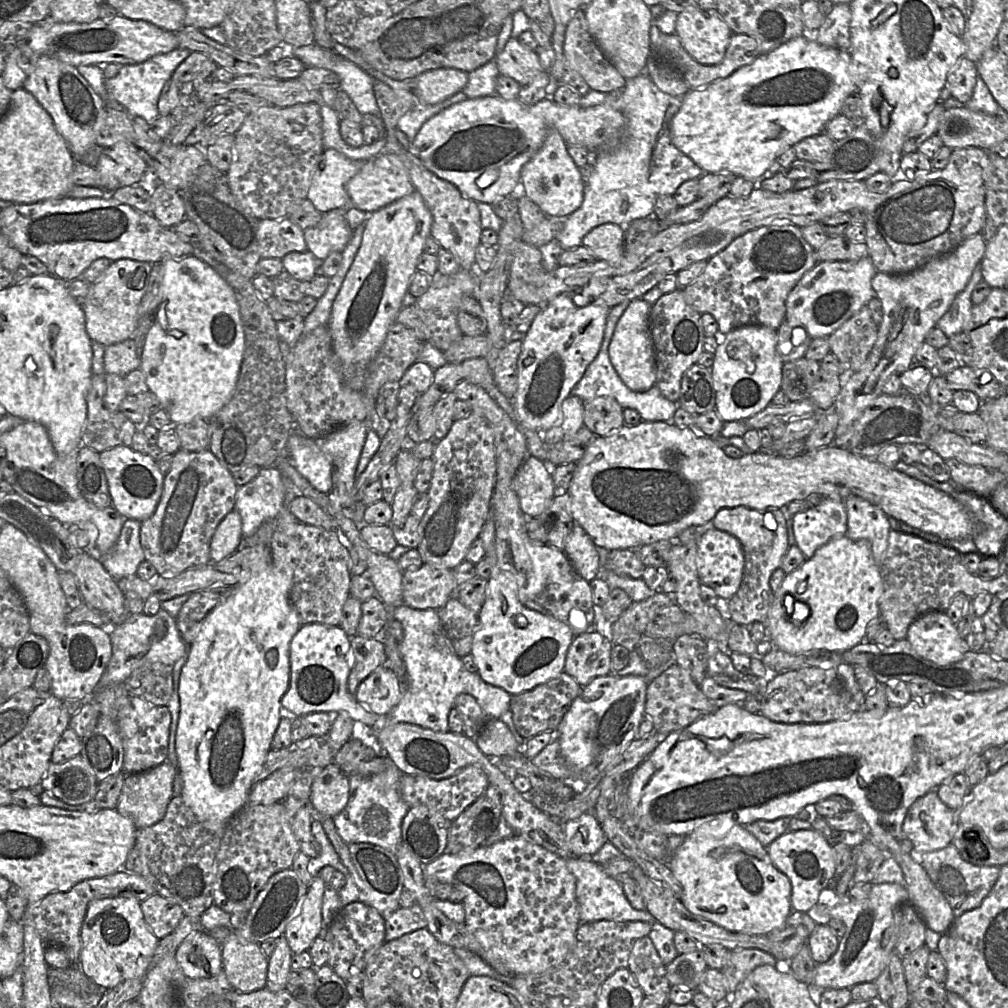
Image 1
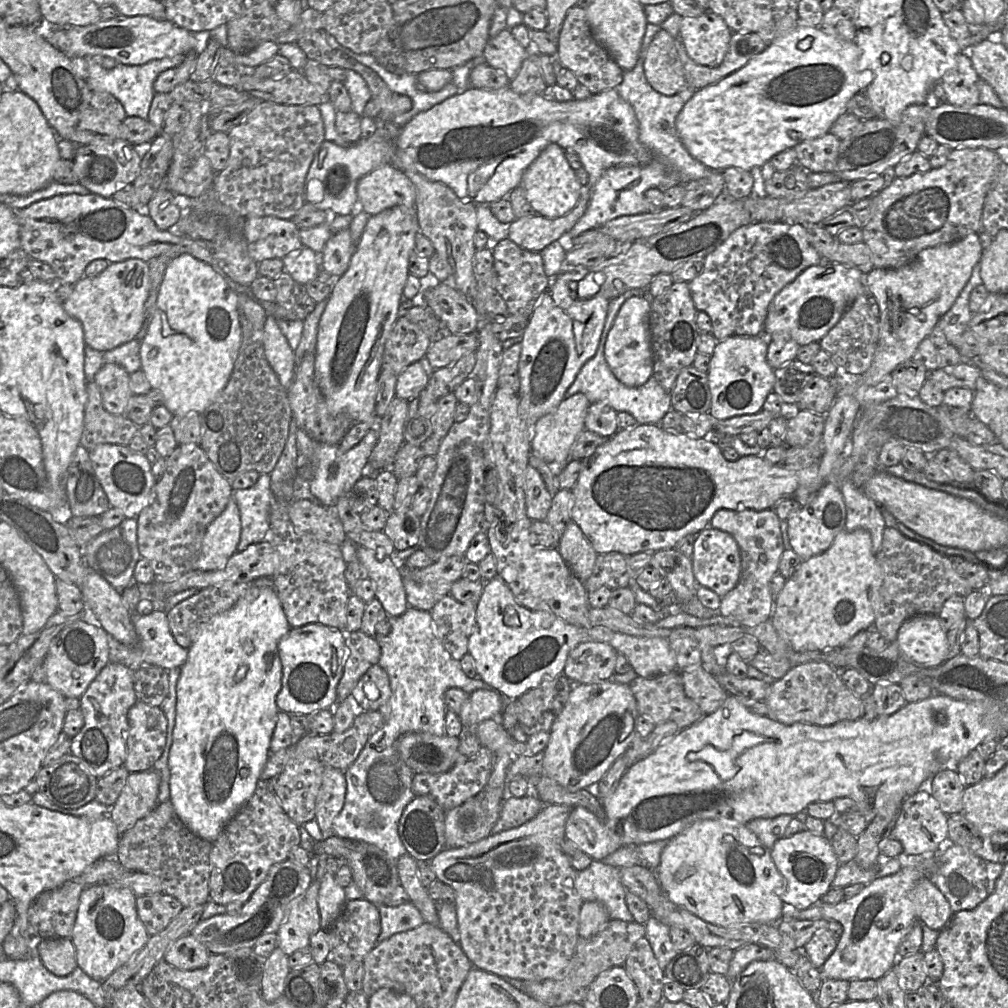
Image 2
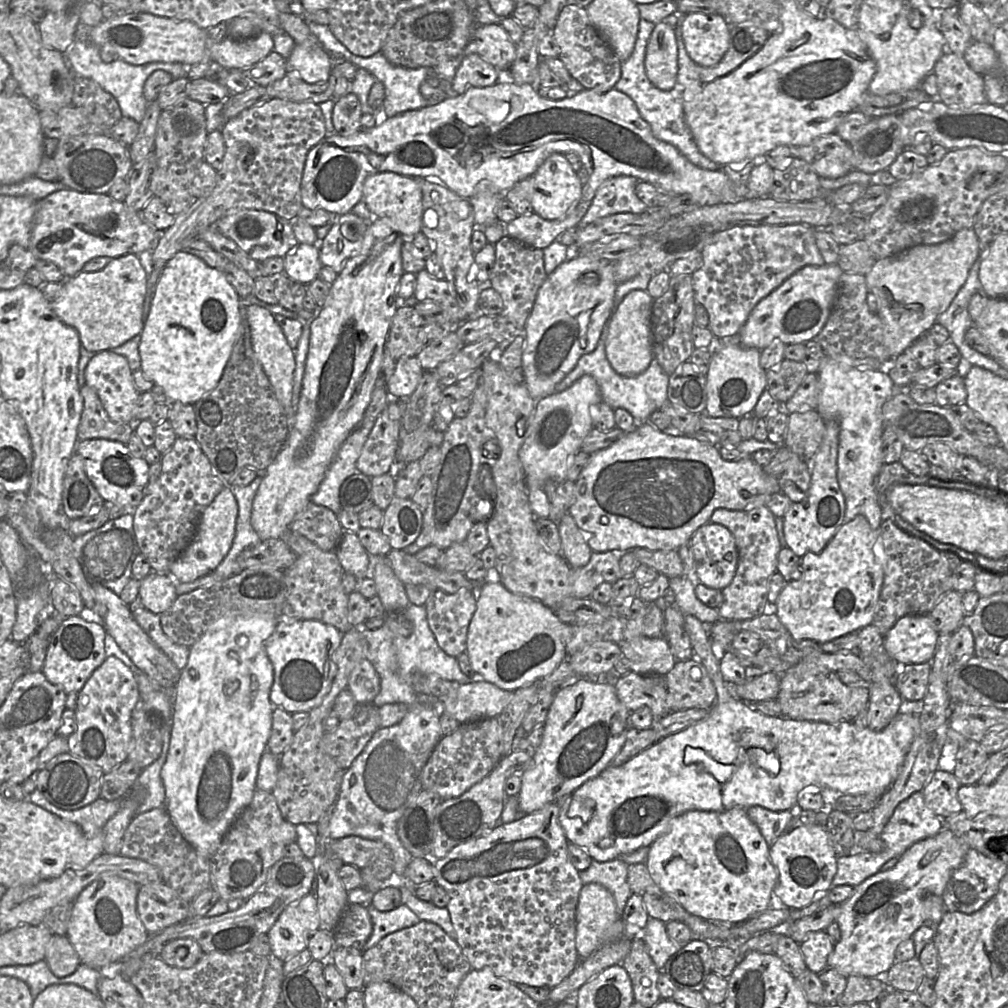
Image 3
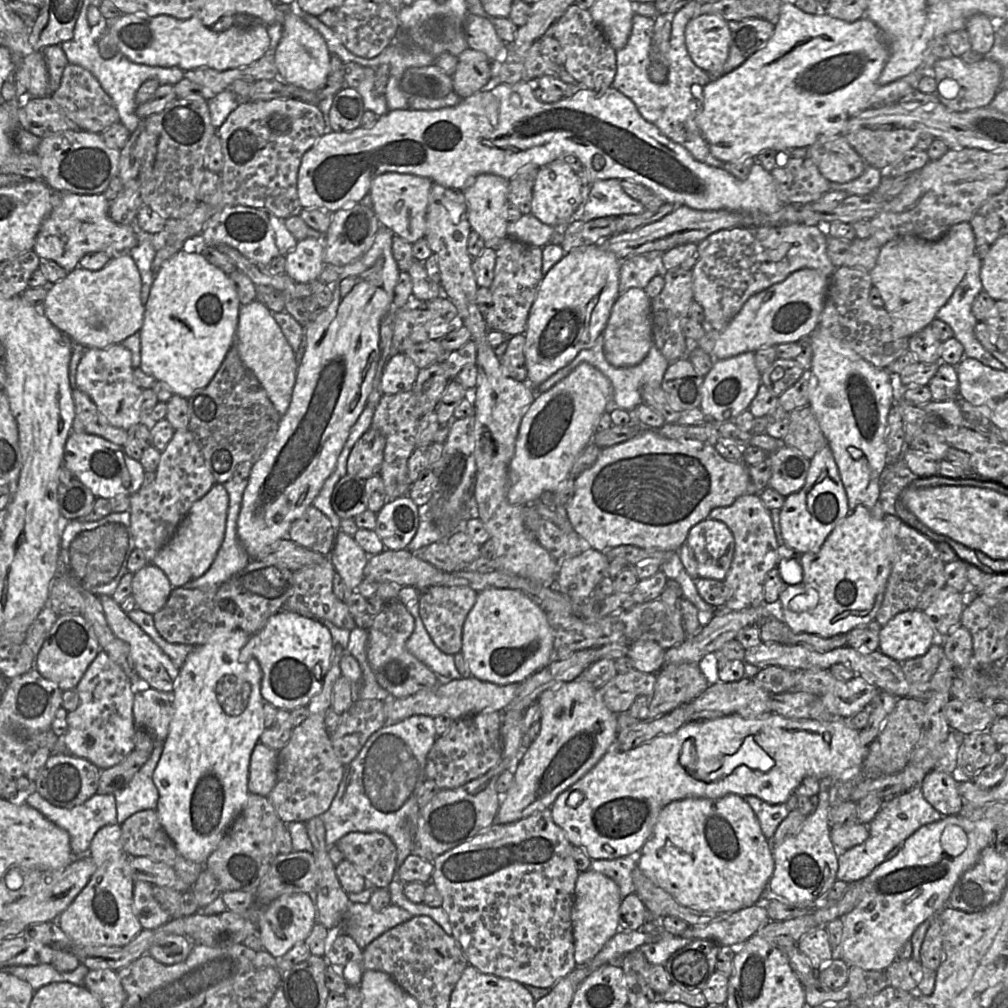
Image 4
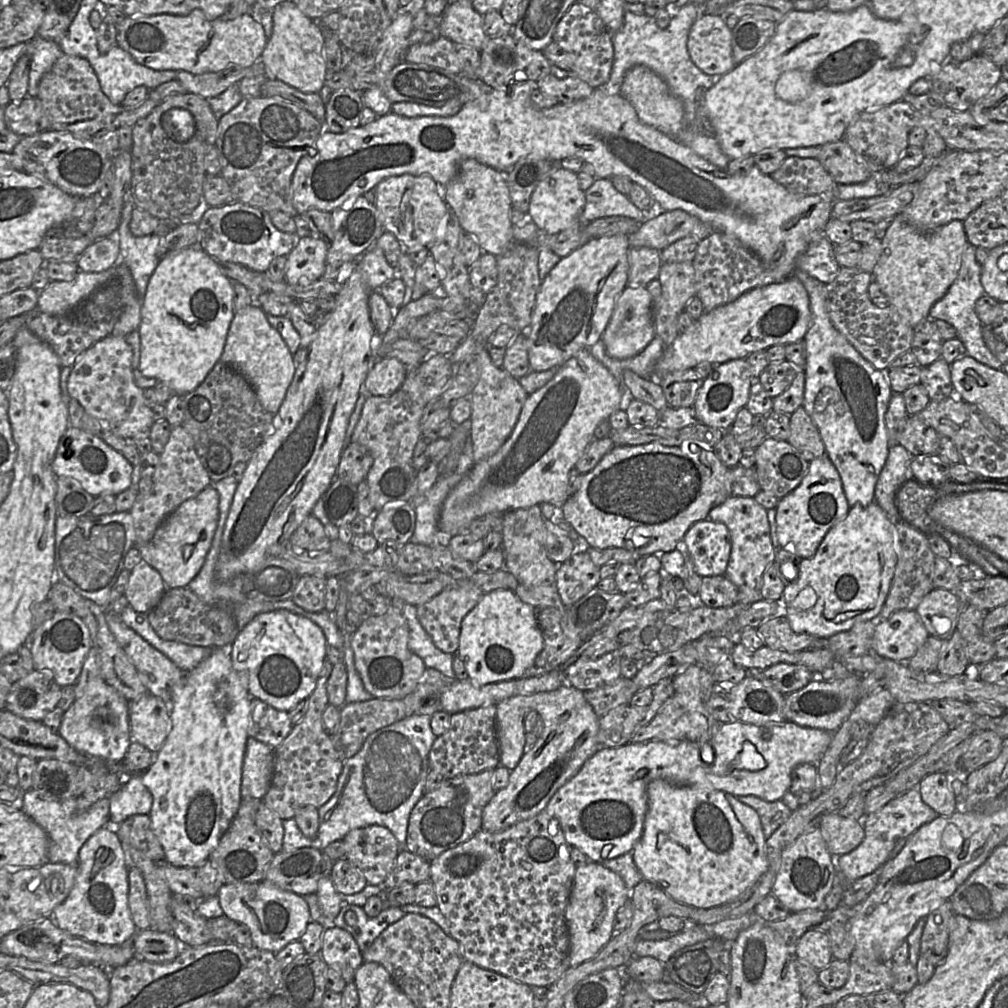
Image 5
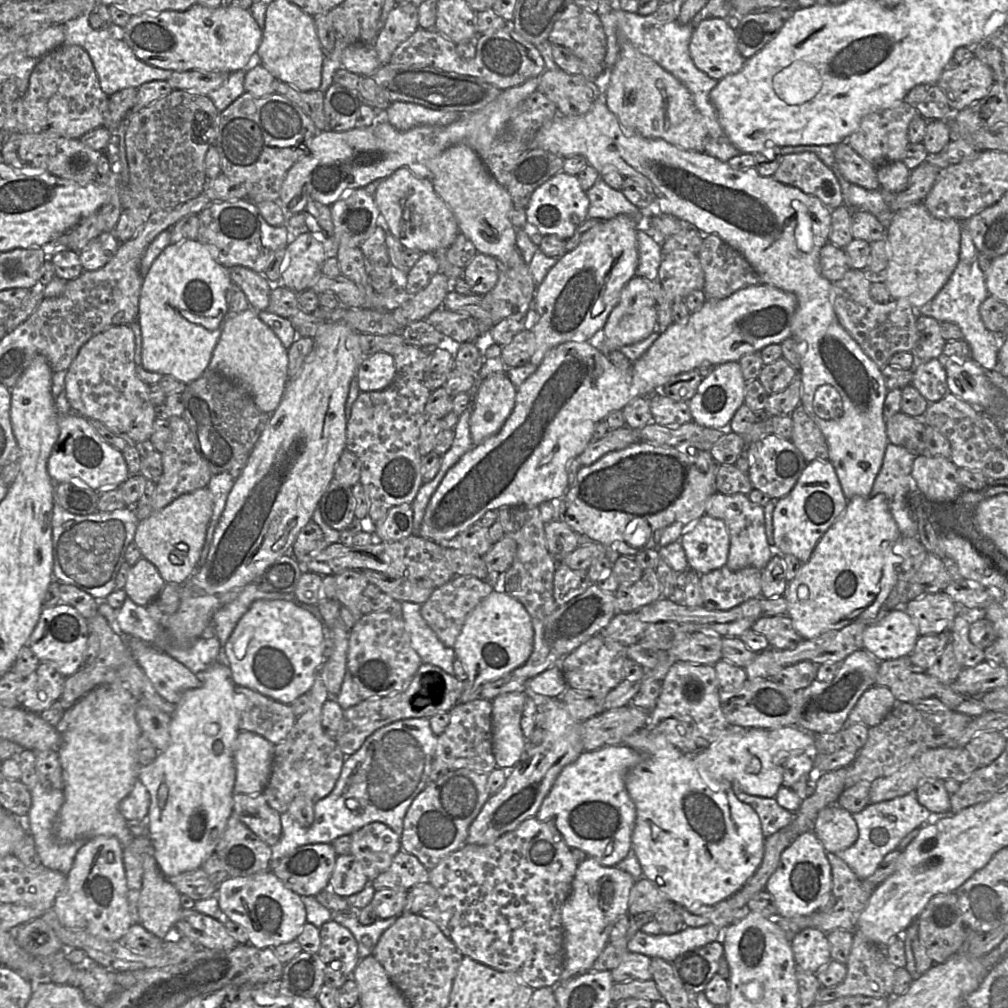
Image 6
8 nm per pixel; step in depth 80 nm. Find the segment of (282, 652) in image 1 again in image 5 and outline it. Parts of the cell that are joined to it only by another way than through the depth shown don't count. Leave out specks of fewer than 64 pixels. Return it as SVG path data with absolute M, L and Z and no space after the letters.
M227 643L221 647L214 648L212 653L206 659L191 671L185 672L180 683L173 686L170 702L170 731L161 749L156 753L152 765L141 773L142 783L148 788L153 796L153 803L149 813L153 832L163 847L165 862L176 867L197 868L204 864L211 852L218 845L221 836L228 829L242 801L242 765L246 749L246 741L249 737L248 727L250 722L252 696L248 691L248 674L247 672L237 672L233 668L231 651L232 643Z

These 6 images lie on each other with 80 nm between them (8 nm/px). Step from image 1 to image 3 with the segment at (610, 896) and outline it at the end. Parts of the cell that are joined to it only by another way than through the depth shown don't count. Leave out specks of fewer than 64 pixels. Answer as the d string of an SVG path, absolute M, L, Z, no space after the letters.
M620 858L607 862L592 860L591 865L579 872L583 885L598 883L607 888L613 895L617 913L621 918L627 900L632 894L627 881L629 865Z

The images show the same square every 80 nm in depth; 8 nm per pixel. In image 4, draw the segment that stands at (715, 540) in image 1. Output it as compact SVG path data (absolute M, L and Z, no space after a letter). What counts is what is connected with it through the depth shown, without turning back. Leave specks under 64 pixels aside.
M706 519L693 526L686 544L696 561L698 578L724 581L733 560L735 543L721 521Z

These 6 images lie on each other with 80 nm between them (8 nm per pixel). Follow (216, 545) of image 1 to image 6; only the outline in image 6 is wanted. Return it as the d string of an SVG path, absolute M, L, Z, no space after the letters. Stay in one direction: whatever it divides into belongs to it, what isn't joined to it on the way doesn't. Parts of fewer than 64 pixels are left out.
M206 487L179 496L166 507L139 521L134 542L141 556L157 568L165 584L182 584L197 568L212 512L213 501Z

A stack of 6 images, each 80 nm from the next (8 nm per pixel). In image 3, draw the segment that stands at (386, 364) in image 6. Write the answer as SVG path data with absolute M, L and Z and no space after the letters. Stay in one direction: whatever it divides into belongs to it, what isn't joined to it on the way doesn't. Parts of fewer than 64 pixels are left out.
M401 357L395 362L395 369L386 389L392 400L406 400L415 391L424 369L416 357Z

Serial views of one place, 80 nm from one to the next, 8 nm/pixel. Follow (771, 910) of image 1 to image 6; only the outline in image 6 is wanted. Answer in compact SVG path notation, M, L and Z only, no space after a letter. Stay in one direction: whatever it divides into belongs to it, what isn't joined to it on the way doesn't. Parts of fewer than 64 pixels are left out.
M643 727L627 736L623 744L639 751L644 756L643 760L631 768L625 776L625 786L636 809L636 819L631 837L632 849L641 865L643 877L651 881L670 901L687 909L714 905L736 894L759 868L764 856L765 838L762 834L759 817L754 809L737 799L729 783L710 779L708 784L700 775L693 760L660 733L654 733Z

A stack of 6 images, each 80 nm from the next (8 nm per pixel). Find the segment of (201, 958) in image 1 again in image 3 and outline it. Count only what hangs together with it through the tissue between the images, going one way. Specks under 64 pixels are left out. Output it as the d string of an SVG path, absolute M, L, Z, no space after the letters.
M180 938L165 943L160 948L158 957L171 967L187 969L193 967L204 953L193 939Z

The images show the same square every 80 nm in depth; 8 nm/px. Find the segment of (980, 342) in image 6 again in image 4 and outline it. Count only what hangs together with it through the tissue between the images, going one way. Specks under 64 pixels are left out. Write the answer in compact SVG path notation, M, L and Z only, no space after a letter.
M976 254L968 260L967 271L949 300L936 313L936 319L947 323L964 347L965 357L974 358L992 369L1007 371L1006 367L983 348L974 334L977 320L972 313L976 296L983 291L980 280L981 260Z

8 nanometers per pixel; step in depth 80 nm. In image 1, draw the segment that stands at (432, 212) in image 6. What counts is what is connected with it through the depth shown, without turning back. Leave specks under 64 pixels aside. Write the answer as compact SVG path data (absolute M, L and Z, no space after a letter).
M379 153L367 160L346 183L346 191L353 207L363 212L376 212L392 202L411 194L414 185L403 162L394 154Z

